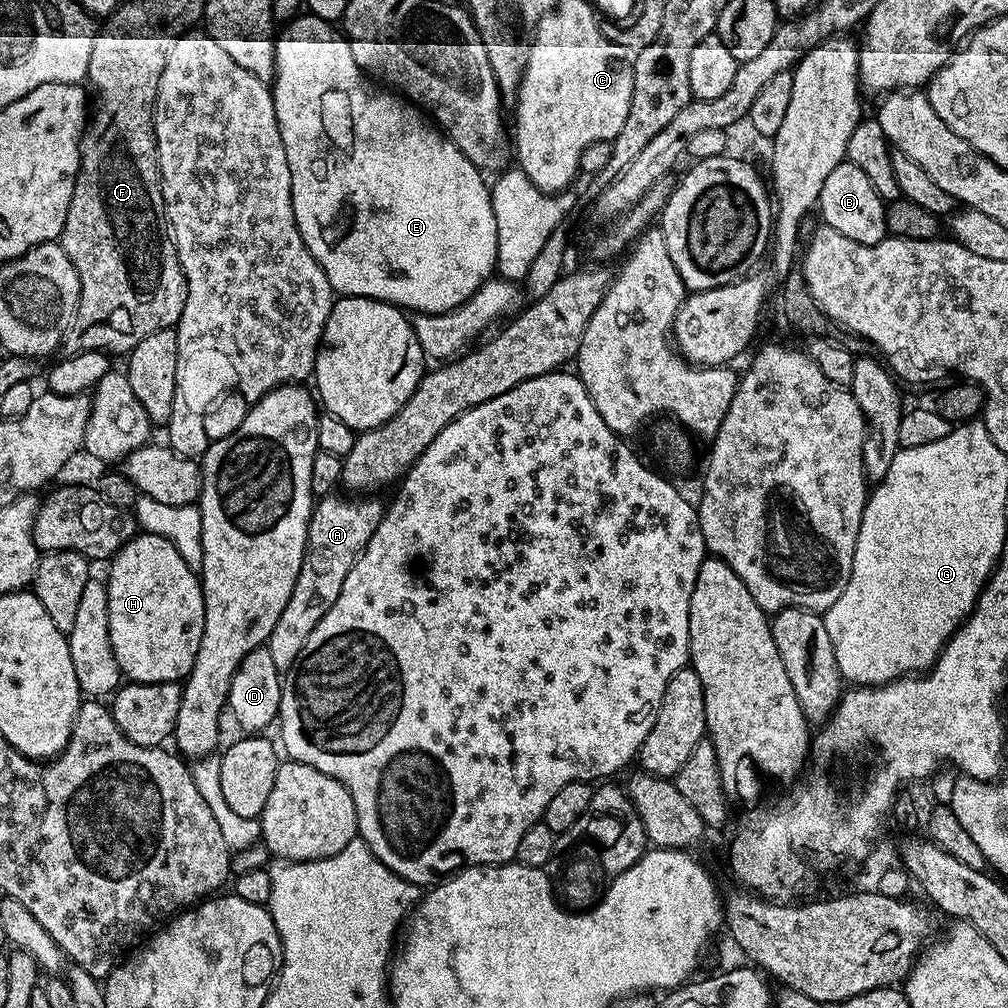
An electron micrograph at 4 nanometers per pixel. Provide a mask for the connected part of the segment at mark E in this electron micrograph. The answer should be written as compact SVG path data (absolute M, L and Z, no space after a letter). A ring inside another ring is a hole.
M300 14L285 28L288 29L282 34L279 33L276 42L276 75L274 77L274 83L271 85L272 101L274 102L276 117L280 123L280 137L282 138L282 146L286 154L286 162L290 166L290 186L292 187L292 205L294 206L296 225L302 234L302 238L306 242L306 246L310 250L310 254L322 266L322 270L330 282L333 293L339 294L340 296L369 296L371 300L386 300L388 303L397 305L404 310L413 308L411 311L416 314L423 314L426 312L449 312L457 308L459 304L465 304L466 301L489 280L493 273L497 271L498 257L502 252L502 249L500 249L500 240L502 244L502 229L498 223L498 212L495 207L492 209L492 196L488 193L488 188L484 185L483 178L480 177L483 176L481 169L471 164L466 158L466 154L462 154L462 150L458 150L458 146L454 141L449 140L447 135L442 134L441 129L437 127L415 103L409 102L403 95L397 94L395 91L387 90L388 92L383 92L382 89L375 88L375 86L371 84L373 81L369 79L364 69L358 66L358 62L354 62L354 54L350 50L347 39L345 39L339 31L336 33L335 30L332 29L335 27L333 27L329 21L319 20L316 16L311 14Z

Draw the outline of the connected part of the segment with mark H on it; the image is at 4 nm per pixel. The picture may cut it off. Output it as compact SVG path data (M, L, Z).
M141 531L120 547L107 565L108 601L110 602L110 646L121 673L138 684L183 681L192 673L194 658L204 633L204 589L197 573L182 562L182 554L158 534Z

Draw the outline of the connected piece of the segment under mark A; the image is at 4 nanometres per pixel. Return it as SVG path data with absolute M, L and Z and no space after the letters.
M340 495L323 497L313 507L308 523L308 546L290 594L290 602L286 602L286 610L282 610L278 622L274 622L274 630L268 635L266 646L270 650L270 659L281 674L292 669L302 646L306 646L306 638L314 634L314 626L318 626L326 610L334 606L342 590L342 582L346 582L346 574L350 574L354 562L370 542L378 522L384 516L385 505L372 500L376 498Z

